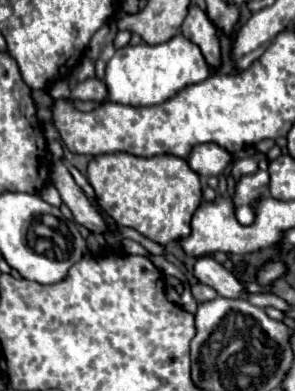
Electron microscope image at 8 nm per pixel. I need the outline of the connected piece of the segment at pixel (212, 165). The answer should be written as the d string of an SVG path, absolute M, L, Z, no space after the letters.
M198 144L188 156L188 164L200 176L220 176L230 166L234 156L218 144Z

